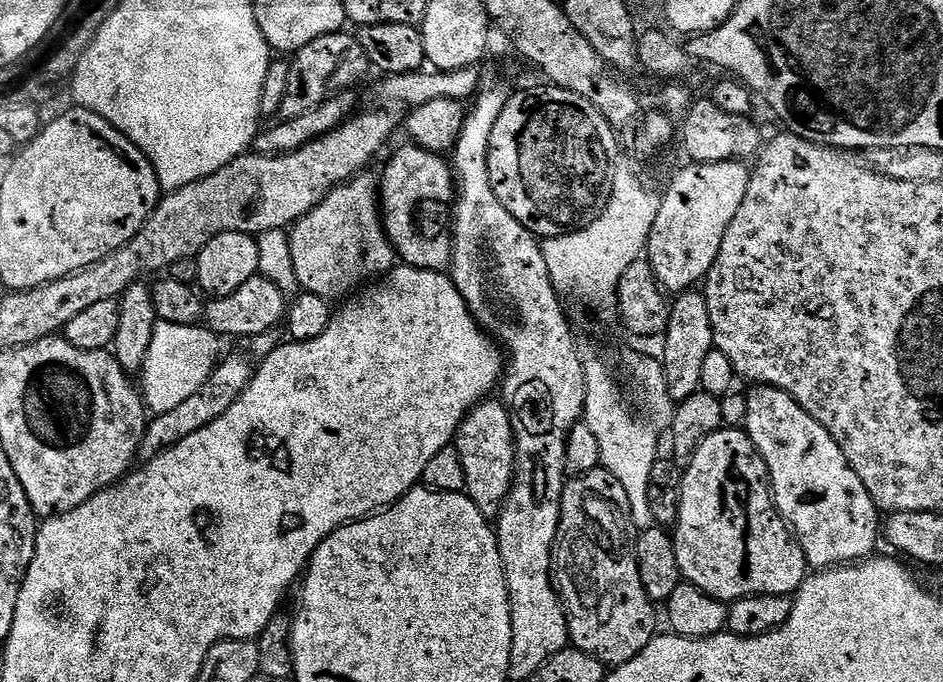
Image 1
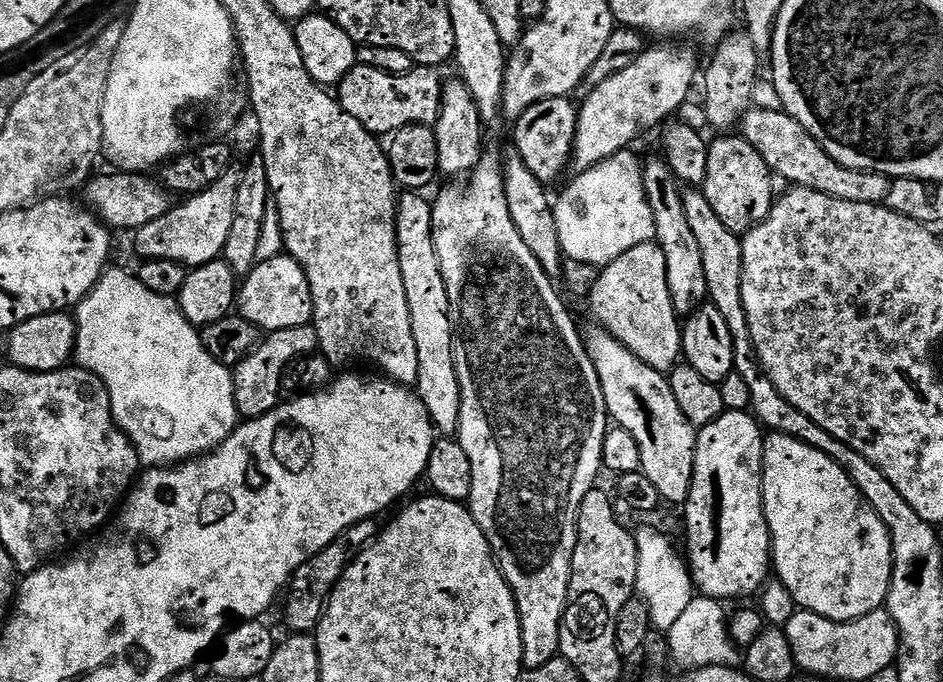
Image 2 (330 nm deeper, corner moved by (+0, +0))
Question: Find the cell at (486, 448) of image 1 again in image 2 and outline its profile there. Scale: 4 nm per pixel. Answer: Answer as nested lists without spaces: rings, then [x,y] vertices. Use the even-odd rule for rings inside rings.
[[[408,190],[399,197],[396,205],[396,241],[400,246],[402,286],[406,286],[406,306],[410,306],[410,326],[414,334],[414,346],[418,346],[418,378],[414,388],[426,406],[433,425],[441,437],[452,438],[460,426],[460,383],[456,373],[456,345],[454,321],[450,298],[446,294],[446,282],[442,278],[442,266],[436,253],[436,237],[432,227],[432,204],[416,190]]]

